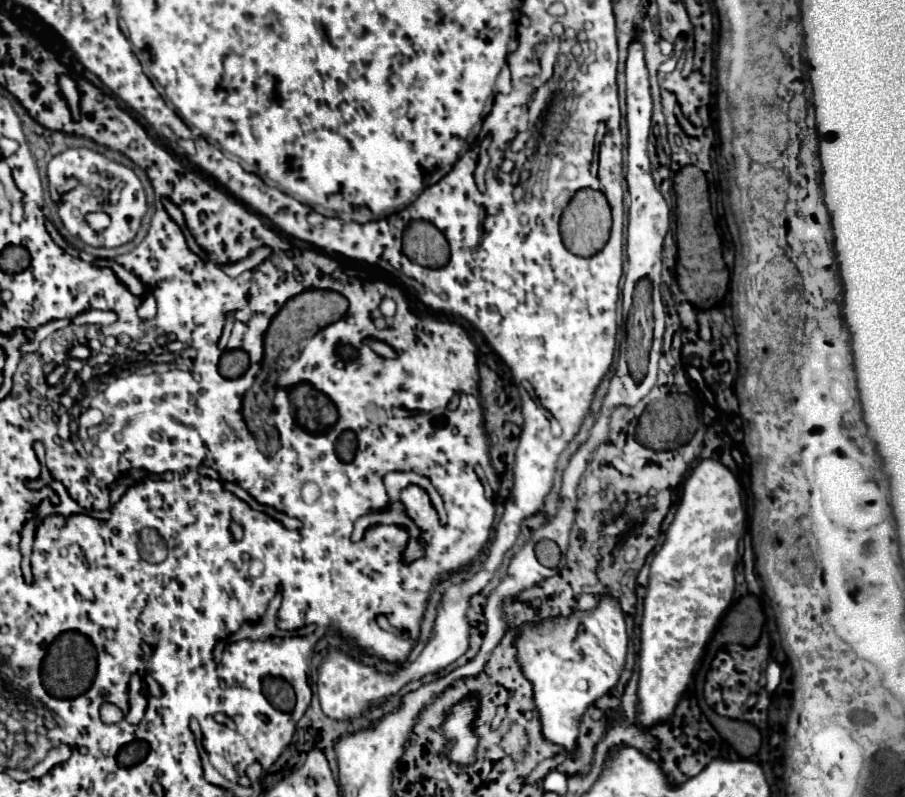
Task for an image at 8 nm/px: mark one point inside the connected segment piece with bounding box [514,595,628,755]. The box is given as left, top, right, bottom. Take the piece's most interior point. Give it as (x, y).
(571, 661)

